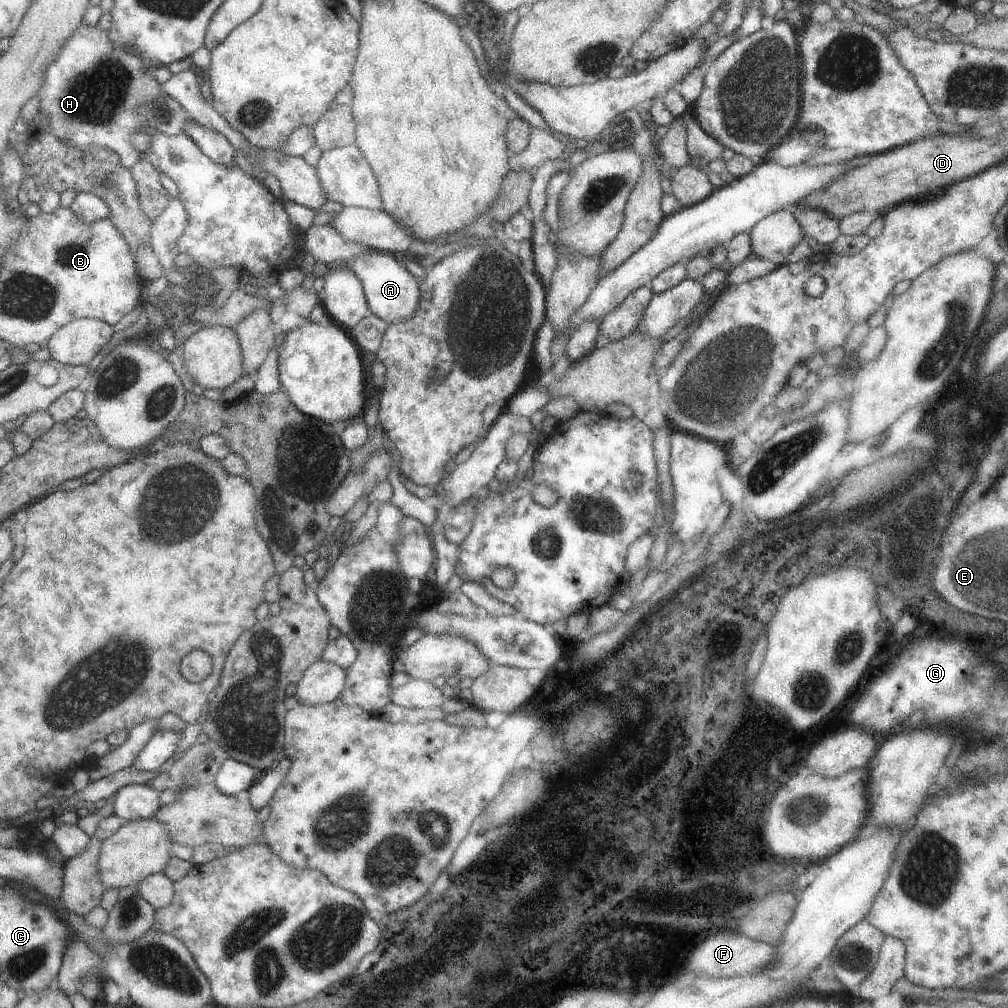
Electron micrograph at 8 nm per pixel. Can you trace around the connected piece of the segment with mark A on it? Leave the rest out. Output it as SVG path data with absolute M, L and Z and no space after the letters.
M367 250L343 261L343 266L355 274L359 280L367 303L369 314L381 318L385 324L403 322L411 318L417 310L420 294L416 278L409 273L403 263L397 261L390 253Z

